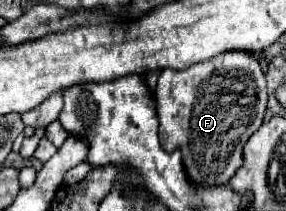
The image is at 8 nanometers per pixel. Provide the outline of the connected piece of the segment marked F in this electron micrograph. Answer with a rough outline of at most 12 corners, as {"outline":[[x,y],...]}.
{"outline":[[252,52],[156,84],[160,140],[198,186],[228,184],[262,126]]}

